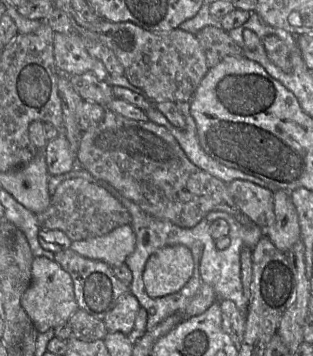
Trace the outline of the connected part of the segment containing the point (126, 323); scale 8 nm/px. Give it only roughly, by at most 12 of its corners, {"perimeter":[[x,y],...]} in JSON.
{"perimeter":[[123,295],[102,320],[108,332],[134,336],[141,305]]}

